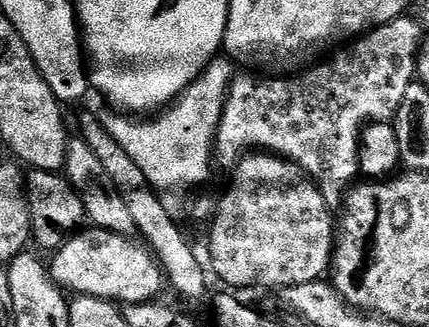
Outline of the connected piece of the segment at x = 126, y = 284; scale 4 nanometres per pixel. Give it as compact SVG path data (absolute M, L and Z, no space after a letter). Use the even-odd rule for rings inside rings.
M92 226L78 230L52 253L51 275L57 287L69 294L78 296L94 296L100 300L112 300L121 306L131 304L147 304L158 299L161 287L166 287L165 273L161 270L156 256L149 251L144 243L128 236L120 236L102 228Z

